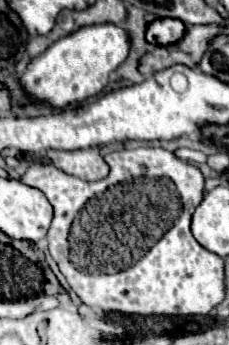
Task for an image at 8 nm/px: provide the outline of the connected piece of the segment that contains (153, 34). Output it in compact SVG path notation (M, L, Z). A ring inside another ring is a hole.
M156 19L148 25L146 41L150 45L174 45L178 43L186 33L186 27L178 19Z

